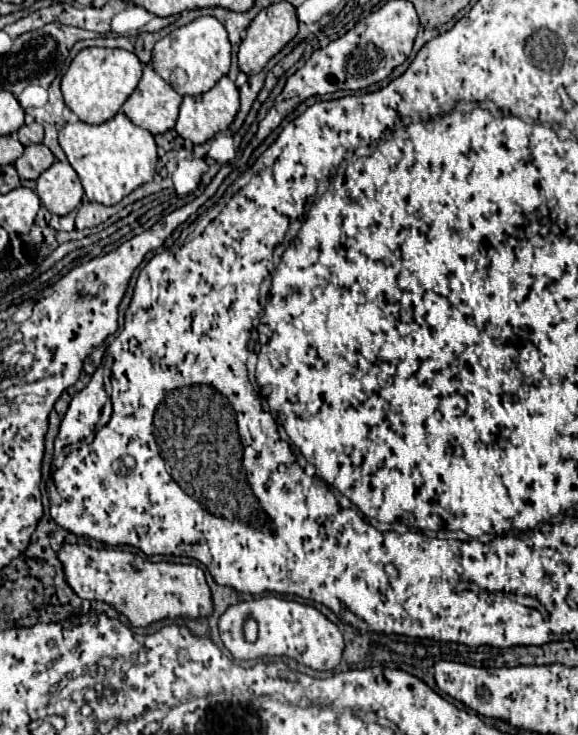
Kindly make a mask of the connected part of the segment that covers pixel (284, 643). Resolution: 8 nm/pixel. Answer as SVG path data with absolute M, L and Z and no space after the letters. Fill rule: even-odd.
M264 595L256 597L252 601L242 601L238 605L232 605L226 609L226 613L220 617L220 637L224 647L234 655L238 661L250 661L256 657L290 657L296 659L298 663L316 669L316 671L330 671L334 669L344 651L344 639L340 629L328 621L318 609L296 603L296 601L286 601L274 595ZM246 619L254 619L258 623L258 639L254 643L248 643L242 633L242 625Z

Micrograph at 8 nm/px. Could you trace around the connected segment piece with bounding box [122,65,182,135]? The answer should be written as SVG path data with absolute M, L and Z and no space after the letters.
M146 65L138 87L126 99L122 111L134 125L150 131L152 135L158 135L174 127L178 119L180 103L182 103L182 95L178 95L152 69L152 65Z

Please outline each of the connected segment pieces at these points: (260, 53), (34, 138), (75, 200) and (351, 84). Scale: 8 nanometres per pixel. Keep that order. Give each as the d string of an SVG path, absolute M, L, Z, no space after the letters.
M280 1L280 3L274 3L266 9L262 9L254 21L250 23L248 27L248 33L246 33L246 39L242 41L240 45L240 51L238 51L238 65L240 69L246 73L246 75L254 75L254 73L260 73L264 69L264 65L288 43L296 37L298 33L298 17L296 17L296 9L288 3L288 1Z
M32 123L32 125L24 125L16 131L16 137L22 145L32 145L32 143L42 143L44 139L44 129L40 123Z
M54 161L54 165L38 177L36 193L44 207L60 217L74 211L84 197L76 171L70 167L70 163L62 161Z
M388 1L378 11L370 13L364 21L356 23L344 37L332 41L324 49L318 49L312 53L312 57L304 63L302 69L298 69L288 81L284 91L276 97L274 107L268 111L268 115L260 121L258 133L254 135L256 141L252 145L256 147L271 133L270 129L278 127L278 123L292 113L298 103L306 101L314 95L326 95L334 93L338 89L358 91L366 89L378 81L384 81L394 67L402 65L408 55L412 53L412 43L418 33L418 15L410 1Z

